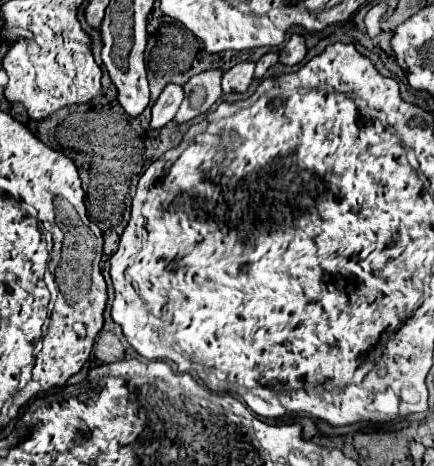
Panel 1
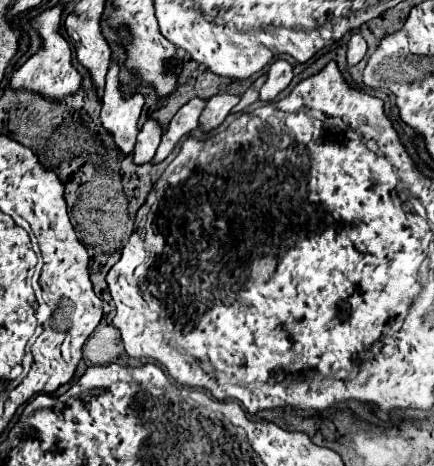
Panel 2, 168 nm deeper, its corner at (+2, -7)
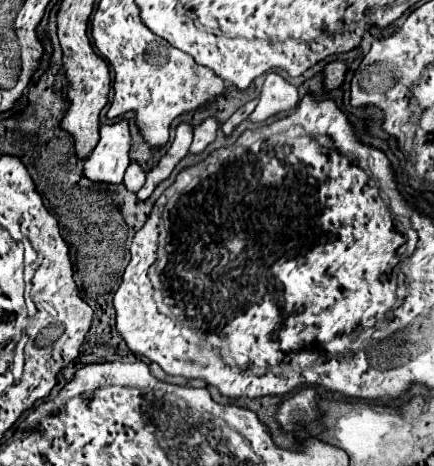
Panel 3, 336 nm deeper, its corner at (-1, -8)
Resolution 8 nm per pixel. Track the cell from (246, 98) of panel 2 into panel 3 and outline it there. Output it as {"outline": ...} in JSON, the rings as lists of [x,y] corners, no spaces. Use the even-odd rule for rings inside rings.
{"outline":[[[251,100],[251,102],[245,104],[243,108],[239,108],[239,110],[237,110],[237,112],[235,112],[235,114],[233,114],[233,116],[231,116],[223,126],[221,126],[223,134],[225,134],[225,136],[231,136],[233,130],[235,130],[235,128],[237,128],[237,126],[239,126],[239,124],[241,124],[241,122],[251,114],[251,112],[253,112],[255,106],[257,106],[257,100]]]}

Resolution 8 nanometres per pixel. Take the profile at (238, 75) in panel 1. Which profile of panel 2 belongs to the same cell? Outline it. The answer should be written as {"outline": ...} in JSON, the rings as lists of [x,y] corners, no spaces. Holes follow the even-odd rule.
{"outline":[[[214,95],[210,97],[210,101],[206,103],[206,109],[202,111],[200,117],[200,125],[210,131],[214,127],[218,127],[226,115],[232,111],[232,107],[236,107],[240,101],[240,95]]]}

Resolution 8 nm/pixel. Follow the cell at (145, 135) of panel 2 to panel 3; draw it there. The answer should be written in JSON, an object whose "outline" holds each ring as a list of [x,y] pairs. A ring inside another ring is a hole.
{"outline":[[[135,162],[129,164],[129,168],[127,168],[127,172],[125,172],[123,184],[125,184],[125,188],[127,188],[129,192],[139,192],[139,188],[145,184],[145,172],[141,170],[139,164],[135,164]]]}

